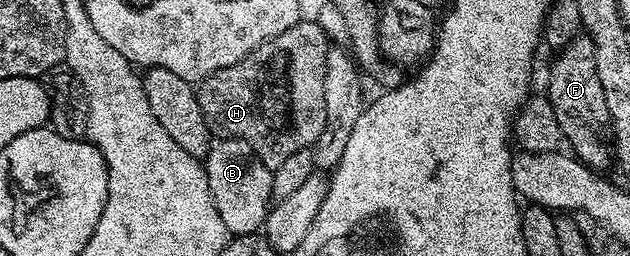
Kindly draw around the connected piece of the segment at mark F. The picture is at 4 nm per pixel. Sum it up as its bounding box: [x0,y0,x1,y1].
[545,37,613,173]

